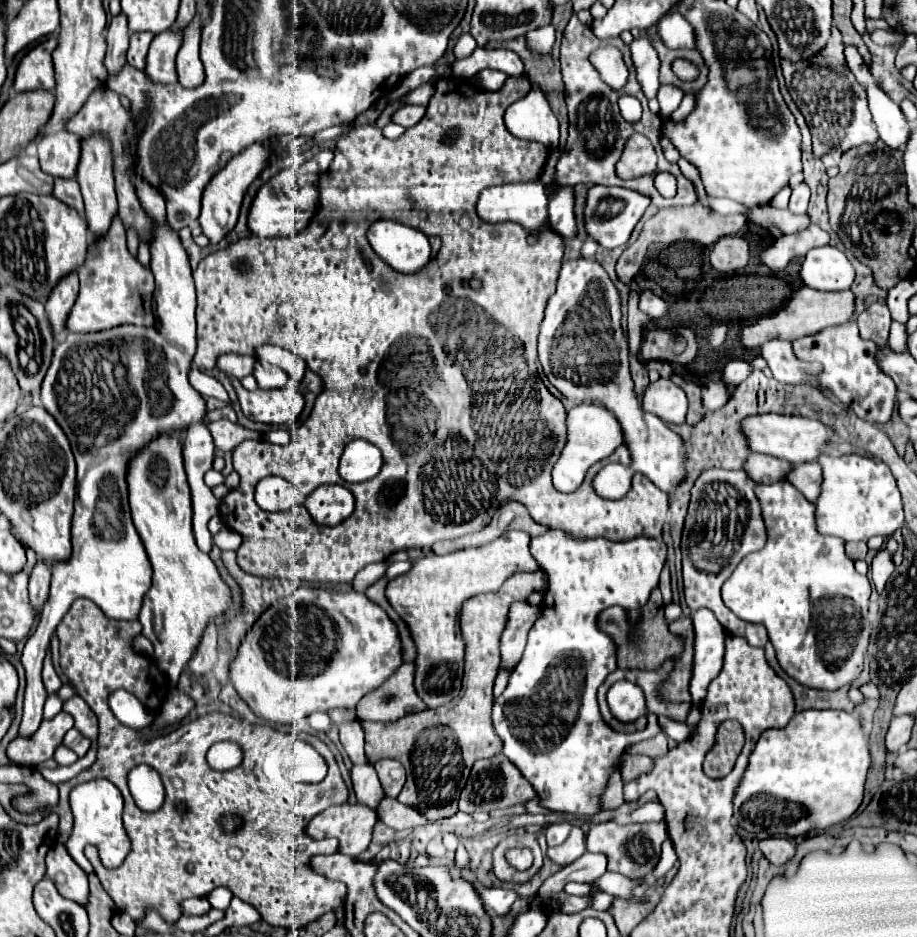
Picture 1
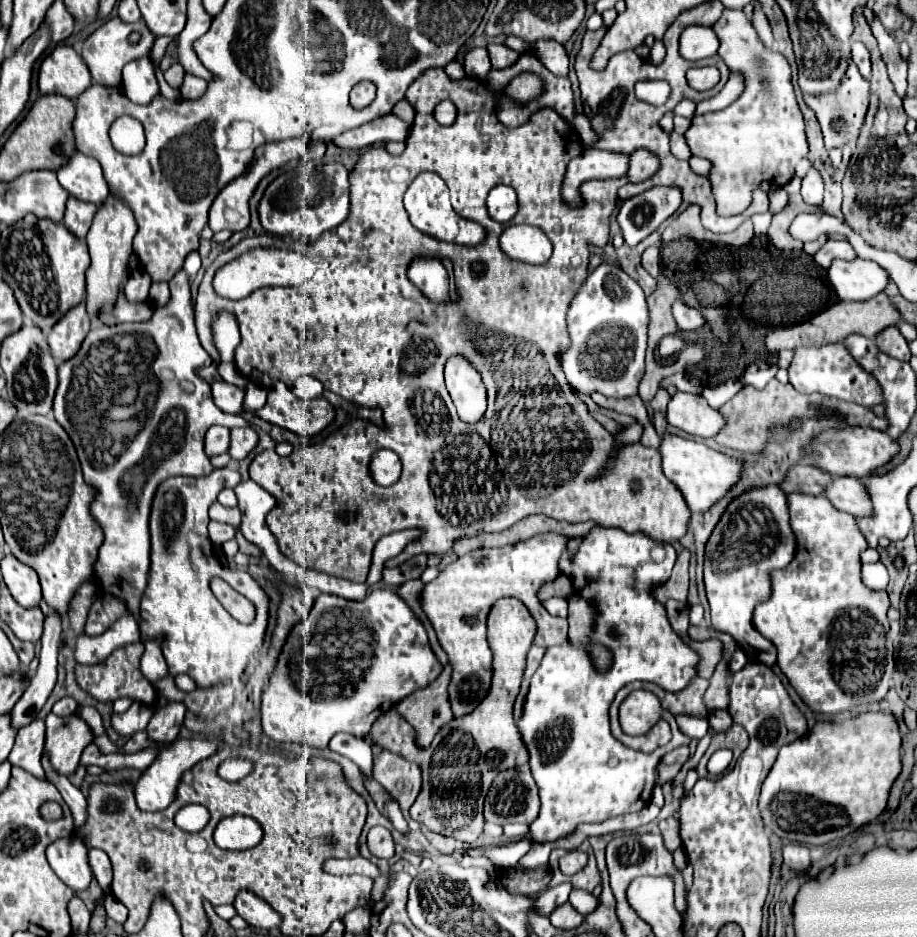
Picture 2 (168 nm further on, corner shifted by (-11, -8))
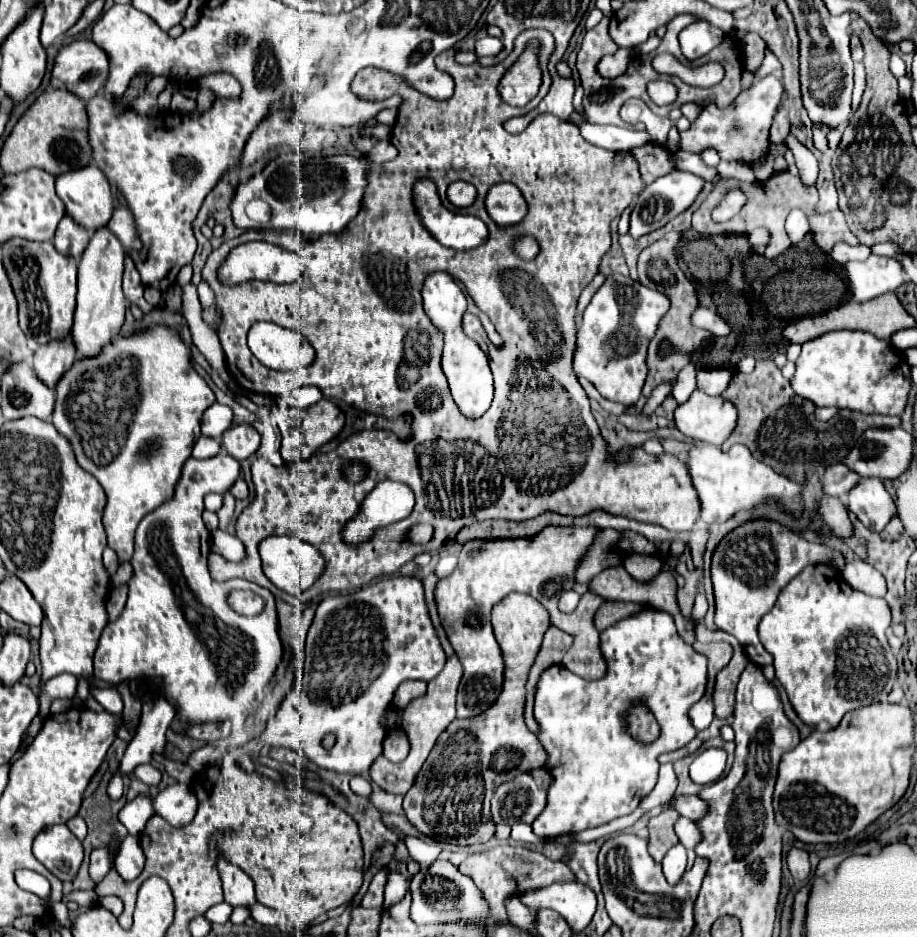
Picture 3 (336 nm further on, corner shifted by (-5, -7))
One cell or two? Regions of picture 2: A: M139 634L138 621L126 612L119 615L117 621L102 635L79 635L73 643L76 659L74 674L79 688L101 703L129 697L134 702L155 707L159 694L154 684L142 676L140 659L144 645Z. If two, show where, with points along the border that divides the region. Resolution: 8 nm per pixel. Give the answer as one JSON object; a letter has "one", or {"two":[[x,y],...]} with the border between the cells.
{"A":{"two":[[140,642],[133,642],[116,648],[95,663],[76,663]]}}

